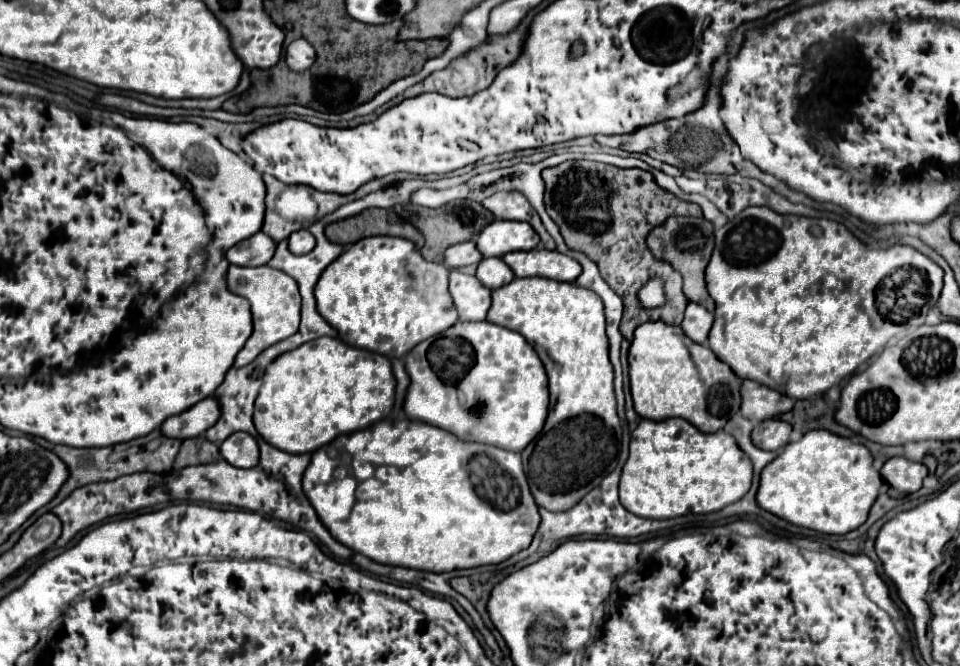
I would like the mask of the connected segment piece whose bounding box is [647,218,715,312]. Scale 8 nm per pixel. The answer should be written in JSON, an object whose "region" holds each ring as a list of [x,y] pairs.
{"region":[[[667,218],[665,224],[653,228],[647,236],[647,246],[657,260],[669,262],[675,270],[683,274],[683,294],[707,310],[715,310],[715,302],[707,292],[705,286],[705,266],[711,258],[715,238],[713,238],[713,224],[705,218]]]}

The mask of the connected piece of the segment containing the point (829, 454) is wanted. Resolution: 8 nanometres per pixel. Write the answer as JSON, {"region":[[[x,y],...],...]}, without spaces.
{"region":[[[811,430],[799,442],[789,442],[779,456],[763,468],[757,502],[763,510],[777,514],[791,524],[825,534],[847,534],[867,520],[881,484],[881,474],[873,468],[873,456],[863,444],[853,444],[849,438],[841,438],[829,430]]]}

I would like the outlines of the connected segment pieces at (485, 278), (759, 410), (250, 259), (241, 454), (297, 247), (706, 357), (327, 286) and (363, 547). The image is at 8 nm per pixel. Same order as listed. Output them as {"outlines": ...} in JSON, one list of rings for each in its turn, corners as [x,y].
{"outlines":[[[[483,258],[477,268],[477,278],[483,286],[495,290],[499,286],[505,286],[515,278],[511,268],[501,258]]],[[[743,380],[743,406],[741,414],[753,422],[779,416],[793,408],[795,400],[779,394],[777,390],[753,380]]],[[[257,232],[247,240],[241,240],[227,252],[227,260],[237,266],[263,266],[275,254],[277,244],[267,234]]],[[[235,432],[221,446],[221,456],[235,468],[255,468],[259,464],[257,440],[247,432]]],[[[297,230],[289,236],[289,250],[293,254],[307,254],[315,248],[315,238],[309,230]]],[[[645,322],[635,330],[635,340],[629,348],[629,378],[631,378],[631,396],[635,410],[641,418],[647,420],[665,420],[665,418],[685,418],[701,432],[721,430],[731,416],[739,412],[741,406],[741,378],[721,362],[711,348],[693,342],[681,326],[671,326],[665,322]]],[[[371,236],[349,246],[327,270],[315,286],[319,314],[339,332],[339,338],[355,348],[379,352],[387,358],[403,358],[419,342],[441,334],[457,322],[457,310],[447,290],[449,268],[429,262],[421,256],[411,240],[395,236]]],[[[383,420],[377,422],[375,426],[369,426],[367,430],[359,430],[359,434],[351,436],[339,436],[335,442],[315,450],[311,456],[311,466],[307,468],[307,474],[303,476],[303,490],[309,498],[309,502],[315,506],[321,522],[331,530],[331,534],[351,550],[365,554],[367,558],[379,562],[379,564],[393,564],[393,566],[407,566],[407,568],[417,568],[417,570],[427,570],[427,572],[451,572],[451,570],[463,570],[463,568],[475,568],[475,566],[485,566],[485,564],[499,564],[513,554],[525,550],[541,522],[537,504],[533,500],[533,494],[529,490],[523,466],[521,466],[521,454],[509,452],[497,446],[487,446],[487,444],[477,444],[477,442],[465,442],[459,440],[455,434],[441,430],[437,426],[425,424],[425,422],[415,422],[415,420]]]]}

